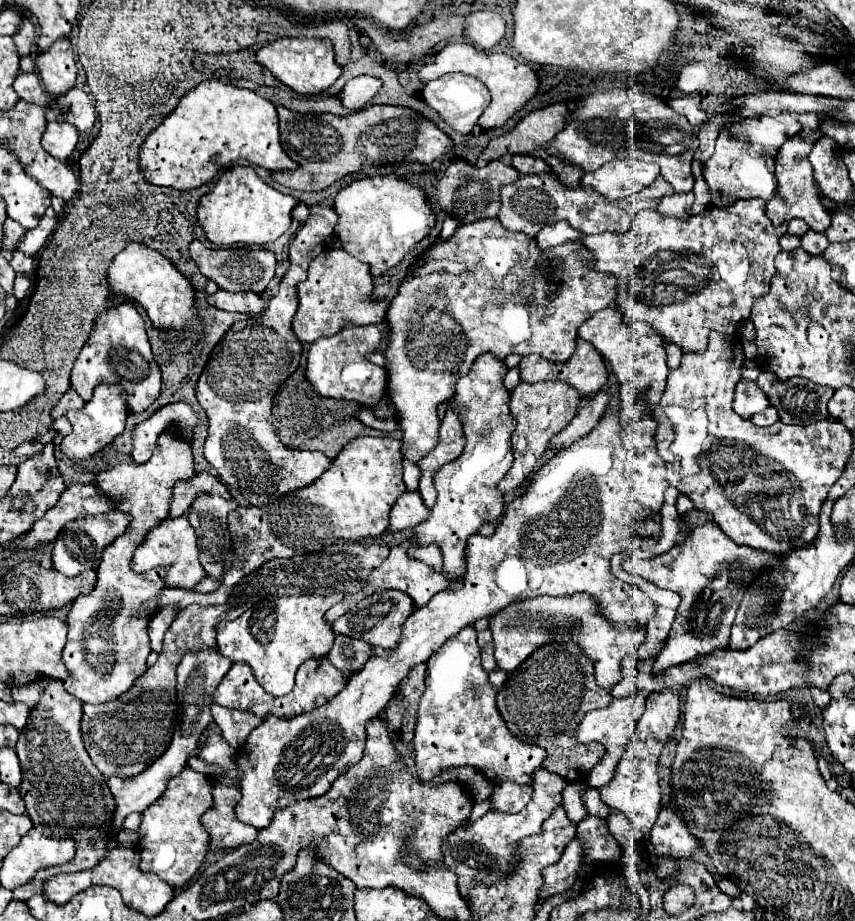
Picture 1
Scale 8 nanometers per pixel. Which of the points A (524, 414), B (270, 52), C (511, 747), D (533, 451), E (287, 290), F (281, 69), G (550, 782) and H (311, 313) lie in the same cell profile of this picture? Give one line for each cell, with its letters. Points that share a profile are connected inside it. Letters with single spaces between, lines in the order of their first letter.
A D
B F
C
E
G
H

